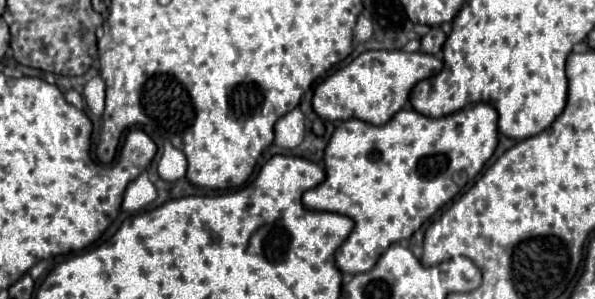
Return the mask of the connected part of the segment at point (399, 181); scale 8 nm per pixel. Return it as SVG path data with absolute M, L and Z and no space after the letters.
M475 103L439 119L401 109L379 127L347 119L325 147L325 181L303 193L303 207L341 213L355 221L353 233L335 253L335 265L343 273L363 273L389 245L409 239L425 219L473 181L495 147L497 113L487 103Z

